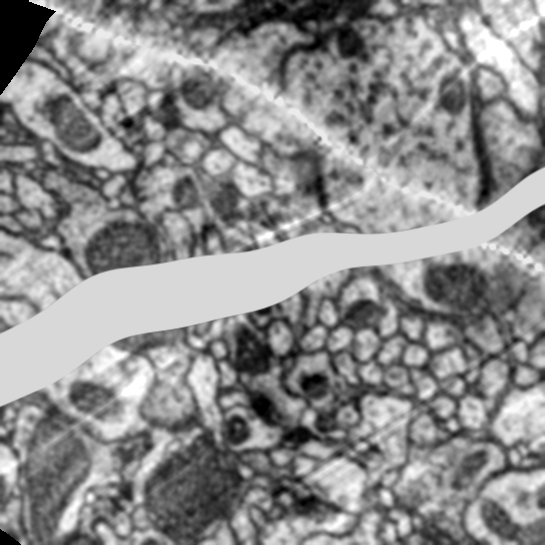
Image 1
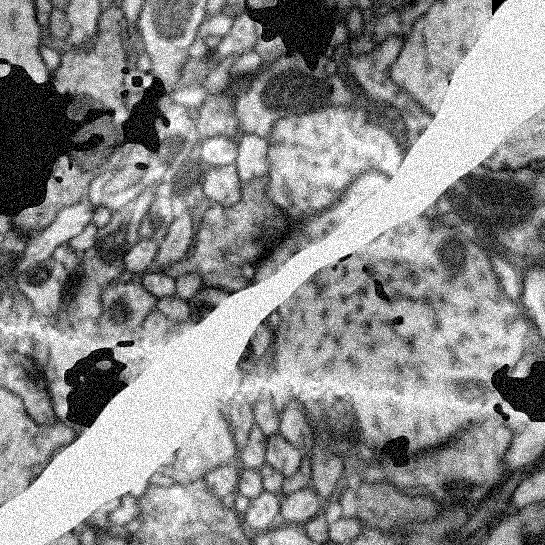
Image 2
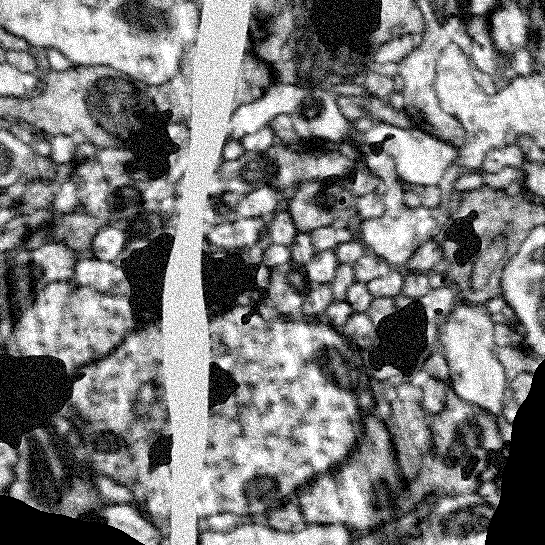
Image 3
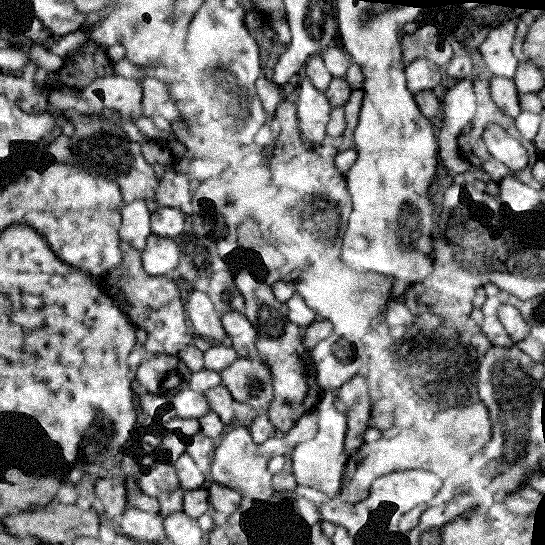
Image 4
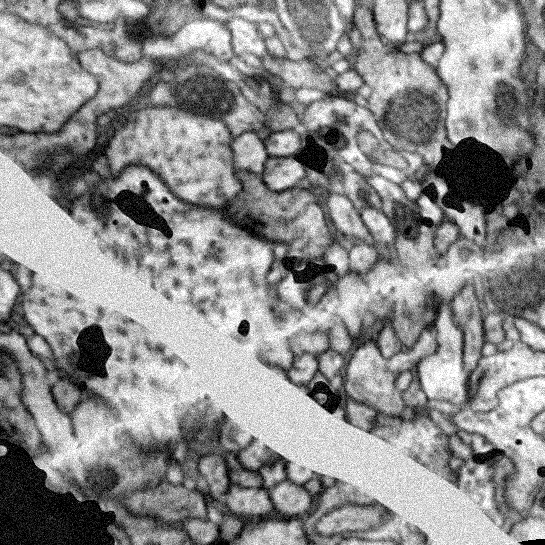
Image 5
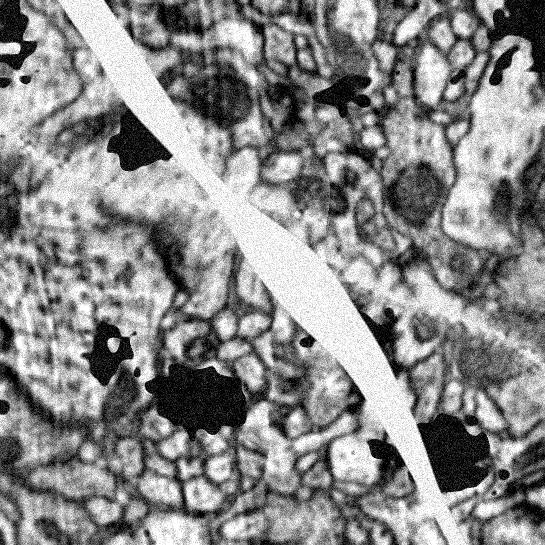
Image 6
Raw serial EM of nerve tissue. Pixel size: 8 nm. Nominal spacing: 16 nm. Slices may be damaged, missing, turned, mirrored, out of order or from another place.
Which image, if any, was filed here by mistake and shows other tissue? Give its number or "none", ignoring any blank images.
none

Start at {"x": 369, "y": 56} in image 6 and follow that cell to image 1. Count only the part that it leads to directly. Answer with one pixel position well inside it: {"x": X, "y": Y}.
{"x": 47, "y": 106}

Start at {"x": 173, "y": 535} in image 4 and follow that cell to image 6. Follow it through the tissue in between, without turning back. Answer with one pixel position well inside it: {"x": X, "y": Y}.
{"x": 203, "y": 498}

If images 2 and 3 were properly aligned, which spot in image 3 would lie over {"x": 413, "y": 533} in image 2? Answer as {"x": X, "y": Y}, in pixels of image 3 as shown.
{"x": 432, "y": 464}

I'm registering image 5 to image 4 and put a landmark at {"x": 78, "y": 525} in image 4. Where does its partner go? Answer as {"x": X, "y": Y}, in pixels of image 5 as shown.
{"x": 187, "y": 507}

